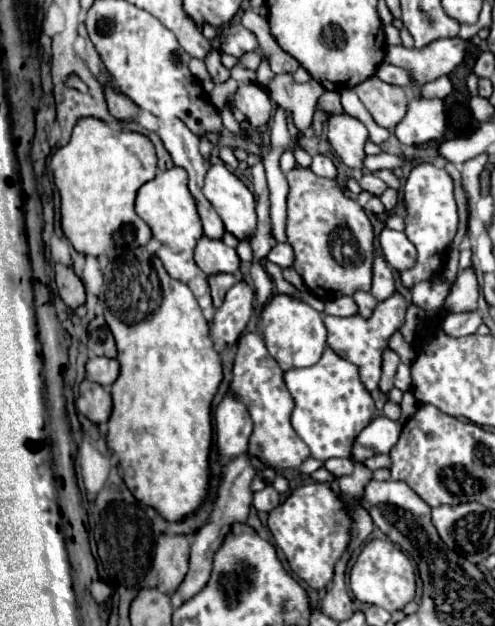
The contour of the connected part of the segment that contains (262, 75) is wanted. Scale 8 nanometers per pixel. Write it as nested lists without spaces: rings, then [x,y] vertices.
[[[262,61],[262,63],[260,63],[260,67],[258,67],[258,71],[256,71],[256,83],[258,83],[260,87],[268,87],[268,85],[270,85],[270,81],[272,81],[272,77],[274,77],[274,73],[270,71],[268,63],[266,63],[266,61]]]

